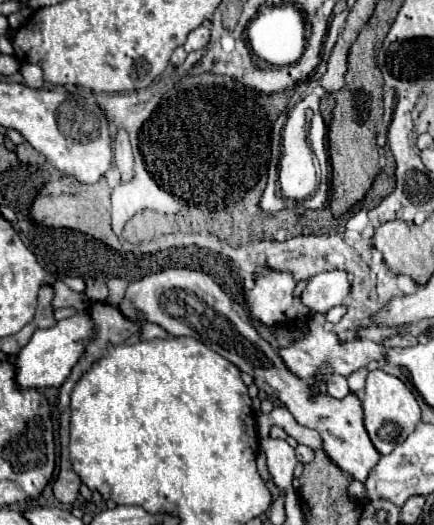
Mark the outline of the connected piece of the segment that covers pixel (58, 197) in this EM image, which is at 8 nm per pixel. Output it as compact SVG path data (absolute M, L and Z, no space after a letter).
M59 177L59 179L51 179L43 185L43 189L37 193L35 201L29 207L29 219L45 225L45 227L67 227L67 229L75 229L81 233L87 233L99 241L103 241L105 245L119 249L119 239L115 237L115 233L111 231L111 203L109 203L109 195L111 195L111 187L107 185L107 181L101 177L95 185L83 185L71 177Z

